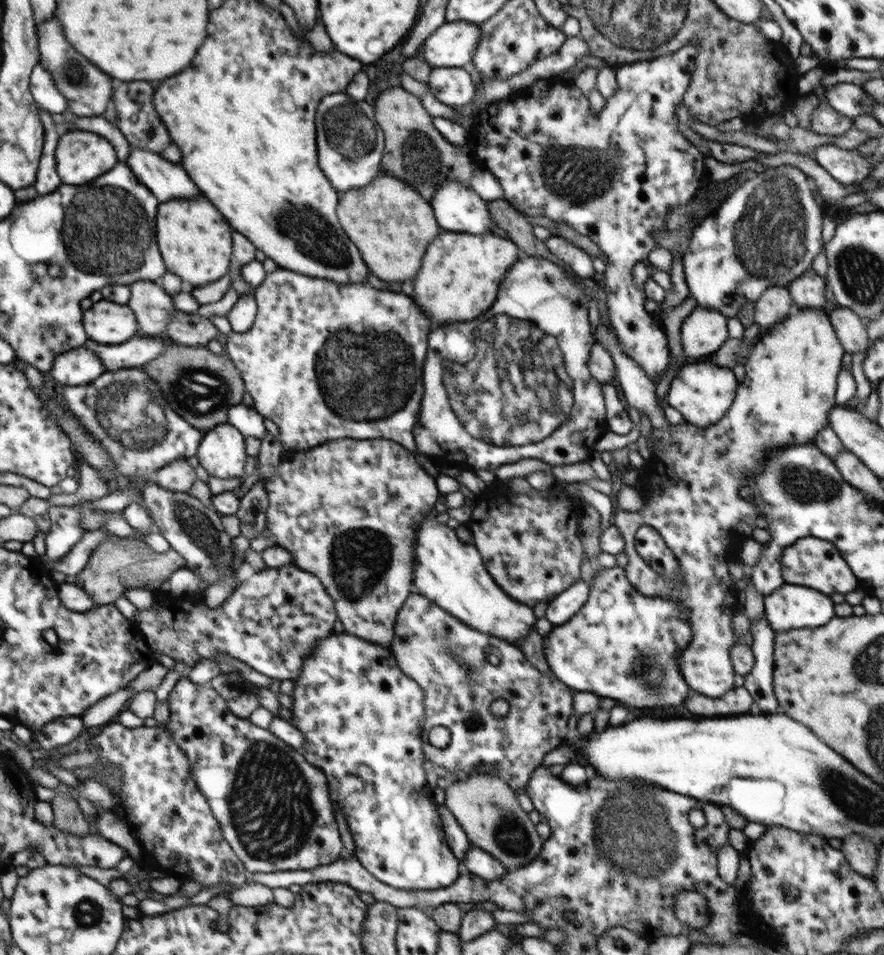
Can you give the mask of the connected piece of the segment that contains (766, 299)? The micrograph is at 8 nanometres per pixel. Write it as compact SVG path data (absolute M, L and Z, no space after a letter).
M768 287L755 300L754 320L759 326L772 326L784 320L795 309L793 298L785 287Z

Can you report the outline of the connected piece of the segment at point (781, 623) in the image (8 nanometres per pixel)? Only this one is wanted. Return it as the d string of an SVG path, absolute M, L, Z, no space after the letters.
M784 583L764 597L765 617L776 633L824 626L834 614L832 600L819 590Z

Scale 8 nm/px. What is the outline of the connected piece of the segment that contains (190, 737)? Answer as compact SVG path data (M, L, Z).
M183 675L169 692L167 703L169 706L170 716L168 722L163 726L165 730L172 730L176 734L176 743L184 746L188 750L188 758L192 758L192 773L199 789L207 797L215 817L218 819L223 831L224 837L233 847L235 853L243 861L244 867L248 873L276 873L286 870L312 870L317 867L332 864L339 858L350 857L344 849L344 842L338 832L338 823L336 823L333 804L330 800L329 784L327 776L312 763L305 760L304 755L292 748L283 740L280 740L270 729L264 729L254 725L250 719L243 719L232 714L227 707L226 701L210 685L196 684L186 675Z

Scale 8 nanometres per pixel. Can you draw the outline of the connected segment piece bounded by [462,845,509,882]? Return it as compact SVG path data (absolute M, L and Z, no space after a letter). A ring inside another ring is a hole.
M474 845L469 846L462 865L464 871L497 882L509 872L499 860Z

